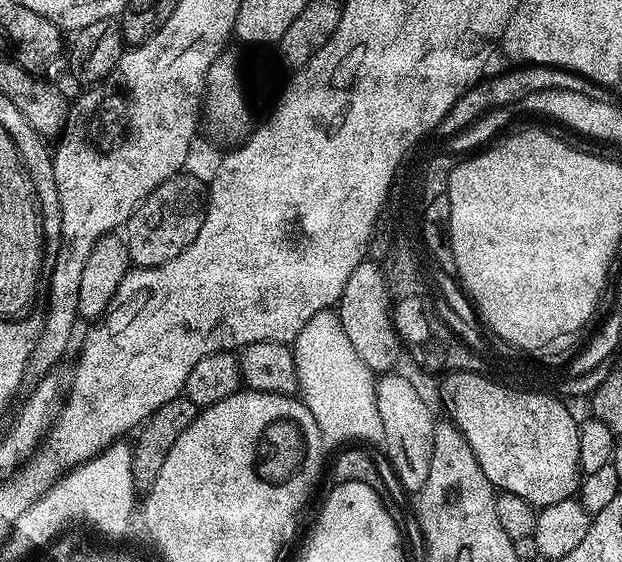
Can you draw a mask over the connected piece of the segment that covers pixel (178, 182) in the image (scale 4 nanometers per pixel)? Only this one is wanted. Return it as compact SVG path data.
M177 174L158 186L130 214L122 229L124 244L128 247L128 259L135 267L153 268L178 258L202 230L206 211L206 184L196 176Z

